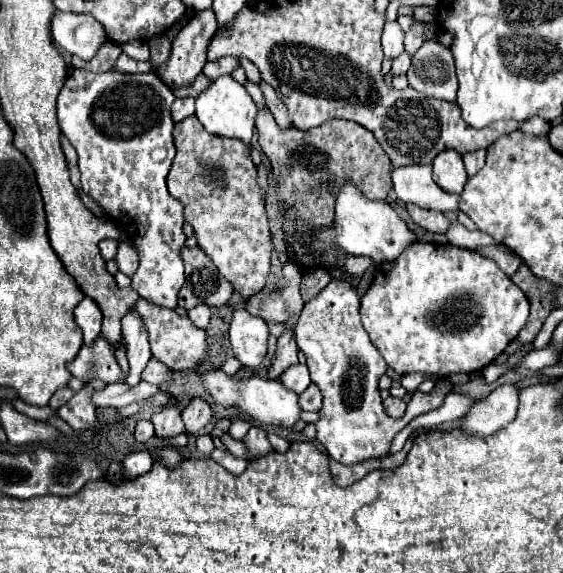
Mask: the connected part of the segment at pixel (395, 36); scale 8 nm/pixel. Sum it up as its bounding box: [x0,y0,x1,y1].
[381,21,405,59]

